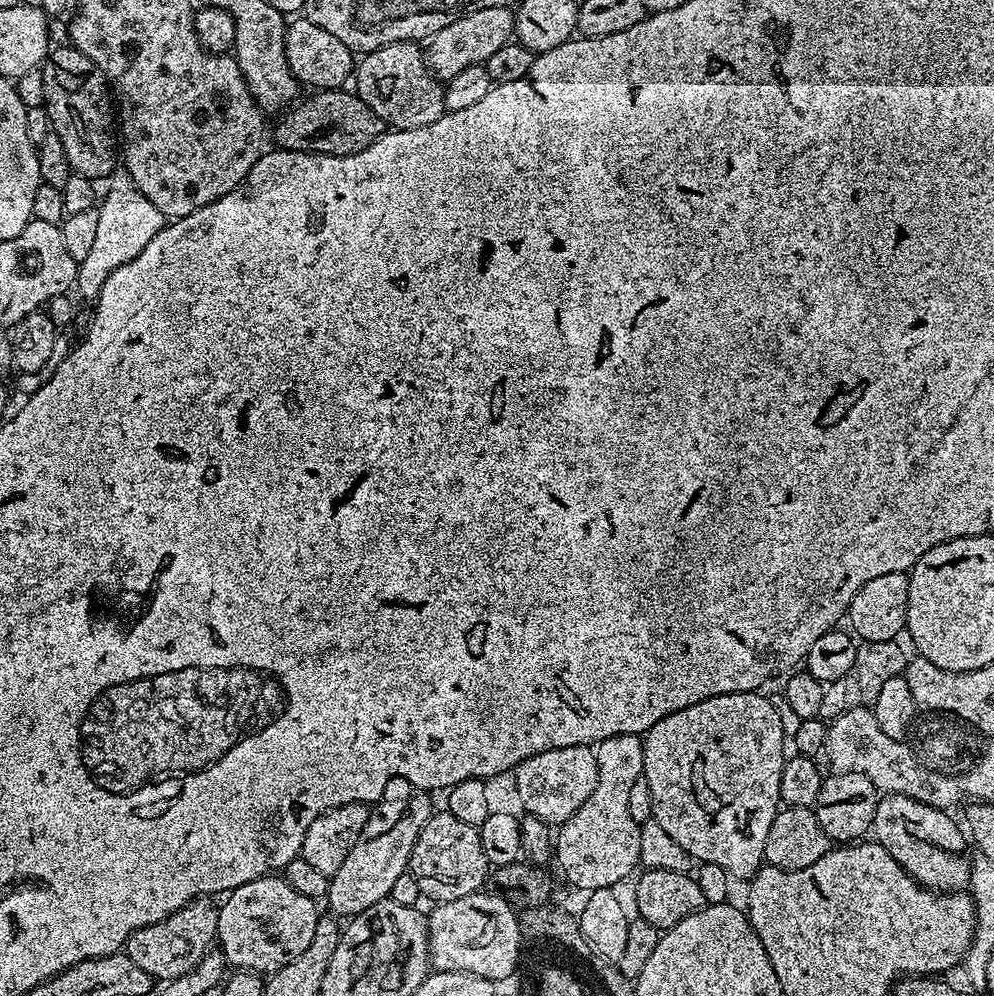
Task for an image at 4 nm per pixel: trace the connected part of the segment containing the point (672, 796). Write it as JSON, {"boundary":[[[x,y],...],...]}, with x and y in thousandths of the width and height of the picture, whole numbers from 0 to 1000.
{"boundary":[[[764,694],[739,695],[738,697],[726,697],[718,701],[710,701],[698,709],[690,709],[690,713],[682,713],[670,721],[666,721],[666,725],[659,727],[646,739],[648,744],[648,778],[646,782],[654,789],[656,821],[660,822],[663,829],[666,829],[666,832],[670,833],[674,840],[692,855],[697,864],[704,867],[726,869],[726,873],[730,873],[733,881],[740,883],[741,880],[742,883],[748,884],[747,886],[756,885],[757,881],[770,866],[771,837],[775,837],[775,829],[787,810],[785,786],[787,785],[787,773],[791,762],[791,754],[789,755],[789,723],[785,720],[784,713],[771,700],[765,698],[769,697]]]}

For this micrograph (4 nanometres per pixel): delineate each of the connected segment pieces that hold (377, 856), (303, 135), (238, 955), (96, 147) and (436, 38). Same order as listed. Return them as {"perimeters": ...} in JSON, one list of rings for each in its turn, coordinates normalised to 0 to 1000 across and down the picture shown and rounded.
{"perimeters":[[[[419,793],[411,803],[390,803],[386,801],[371,814],[368,829],[360,837],[360,845],[352,849],[348,865],[340,869],[338,877],[330,885],[328,908],[342,922],[353,922],[364,918],[369,911],[378,906],[391,903],[396,894],[396,885],[405,876],[411,874],[411,863],[422,835],[429,827],[435,810],[430,794]]],[[[318,90],[281,113],[278,141],[288,153],[323,153],[326,157],[351,157],[368,151],[386,136],[388,126],[354,90]]],[[[278,878],[261,880],[256,886],[234,892],[224,904],[220,909],[217,943],[226,965],[237,974],[273,978],[296,966],[296,962],[312,950],[316,930],[323,921],[323,917],[318,916],[319,905],[300,898],[296,890]]],[[[71,46],[53,47],[42,65],[42,73],[45,84],[44,104],[52,123],[51,132],[65,148],[73,174],[94,183],[112,178],[119,169],[119,116],[115,111],[115,96],[109,79],[105,77],[103,70],[99,70],[99,66],[95,66],[95,62],[91,62],[91,58],[87,58],[87,54]]],[[[486,8],[480,12],[470,12],[465,18],[453,22],[453,26],[445,26],[430,41],[429,59],[431,69],[444,82],[457,78],[469,66],[487,65],[505,46],[516,39],[519,30],[519,17],[515,8]]]]}

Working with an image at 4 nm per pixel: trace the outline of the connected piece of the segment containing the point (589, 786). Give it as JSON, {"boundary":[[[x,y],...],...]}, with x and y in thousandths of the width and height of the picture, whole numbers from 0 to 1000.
{"boundary":[[[591,747],[581,749],[565,749],[561,753],[549,753],[545,757],[537,757],[529,761],[520,771],[519,778],[521,796],[526,814],[539,819],[552,829],[568,827],[594,801],[598,789],[602,789],[602,765],[600,756]]]}

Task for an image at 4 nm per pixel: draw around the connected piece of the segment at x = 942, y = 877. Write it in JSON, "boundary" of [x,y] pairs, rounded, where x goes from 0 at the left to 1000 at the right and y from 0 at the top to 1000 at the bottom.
{"boundary":[[[889,797],[884,800],[876,834],[880,846],[888,849],[899,865],[903,865],[907,873],[911,873],[931,892],[964,896],[975,891],[980,863],[974,860],[976,847],[971,832],[967,828],[966,832],[954,818],[951,812],[924,805],[914,799]]]}

